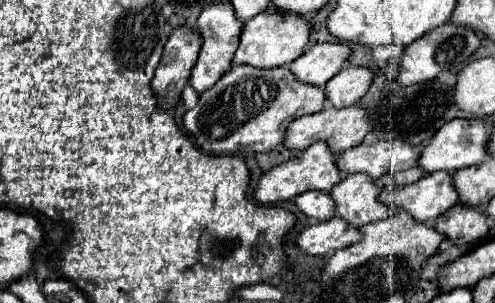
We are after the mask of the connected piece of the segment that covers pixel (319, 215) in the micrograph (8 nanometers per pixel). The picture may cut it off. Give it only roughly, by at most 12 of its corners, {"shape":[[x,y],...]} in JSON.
{"shape":[[303,192],[297,206],[315,220],[333,218],[329,192]]}

